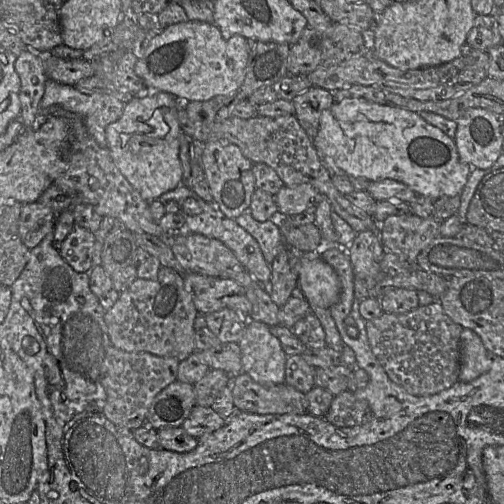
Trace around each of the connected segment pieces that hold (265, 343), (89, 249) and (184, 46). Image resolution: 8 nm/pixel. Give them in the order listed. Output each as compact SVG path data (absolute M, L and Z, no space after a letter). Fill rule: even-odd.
M248 320L244 335L238 344L243 372L259 384L285 383L287 355L268 325L260 321Z
M76 223L59 250L63 259L76 271L88 272L92 269L95 234Z
M187 20L166 27L153 37L142 57L137 60L134 71L143 79L148 91L166 92L178 99L189 101L205 101L231 94L241 86L246 75L250 52L245 37L234 35L224 39L214 23Z

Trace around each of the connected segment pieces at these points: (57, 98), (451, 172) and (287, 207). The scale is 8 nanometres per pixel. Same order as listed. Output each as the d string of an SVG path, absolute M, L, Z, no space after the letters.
M48 78L40 109L53 105L61 106L80 116L88 133L100 147L105 148L108 147L105 129L122 116L125 107L123 102L113 96L82 93L73 85L62 84Z
M347 98L334 102L320 118L317 136L313 140L323 166L336 166L348 174L370 182L393 179L409 186L415 193L432 200L460 196L472 171L471 165L459 158L455 141L441 129L425 121L419 113L361 98Z
M304 183L296 186L284 185L275 195L278 212L286 217L292 217L305 211L310 206L316 206L323 198L322 194L312 185Z

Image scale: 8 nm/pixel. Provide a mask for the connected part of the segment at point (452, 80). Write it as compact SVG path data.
M468 44L462 47L460 55L450 62L418 69L399 69L379 59L373 49L363 47L356 54L338 64L316 69L307 74L314 86L331 92L354 84L375 86L393 91L404 97L420 101L440 101L451 99L478 85L488 77L489 55Z

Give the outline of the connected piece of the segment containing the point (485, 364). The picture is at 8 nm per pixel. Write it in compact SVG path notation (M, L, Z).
M463 328L460 336L459 381L468 383L486 373L491 366L488 351L480 337L472 330Z

